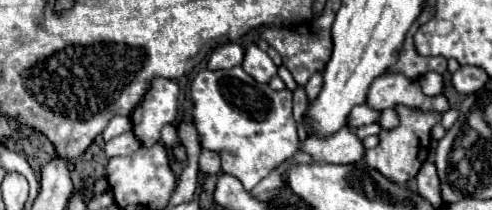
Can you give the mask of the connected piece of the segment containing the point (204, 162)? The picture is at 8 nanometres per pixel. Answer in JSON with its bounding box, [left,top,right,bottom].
[199,149,221,175]

